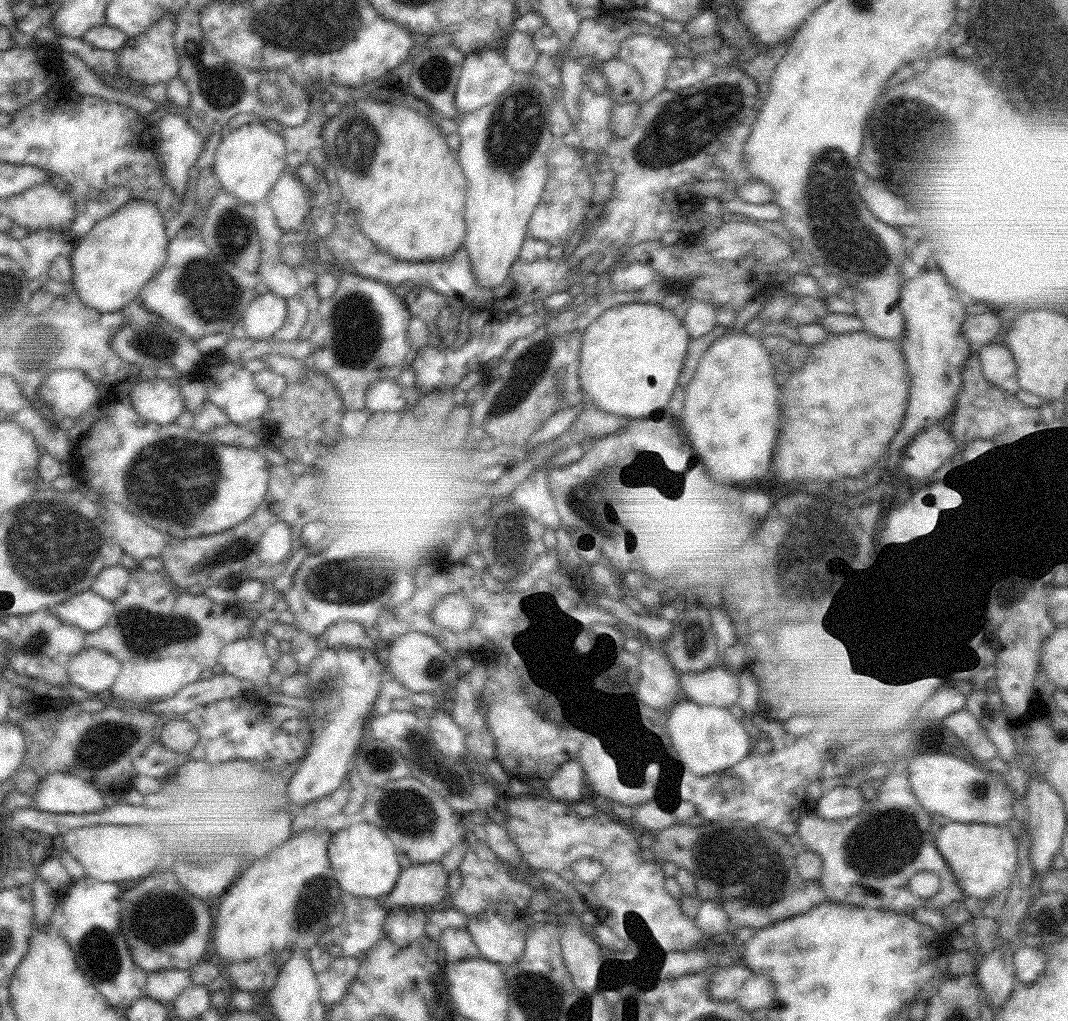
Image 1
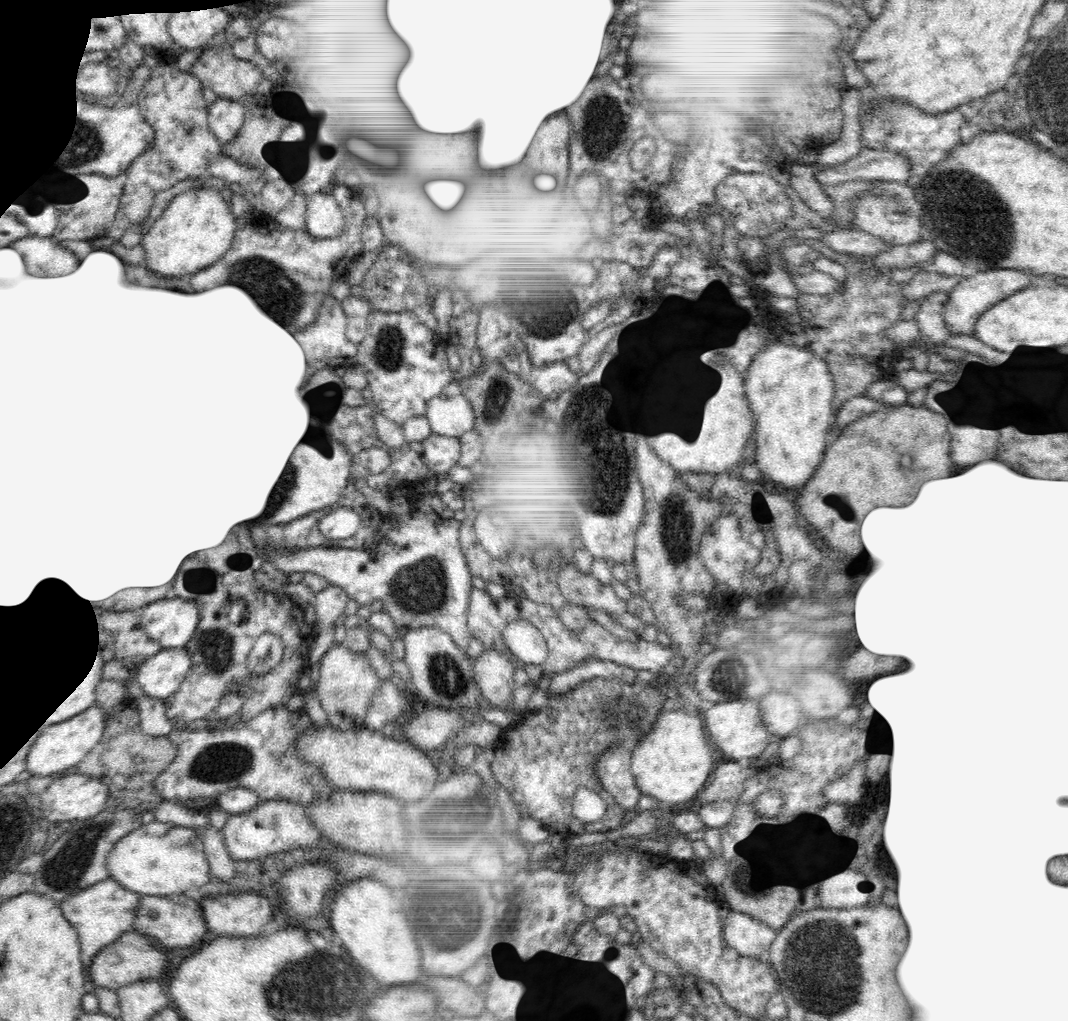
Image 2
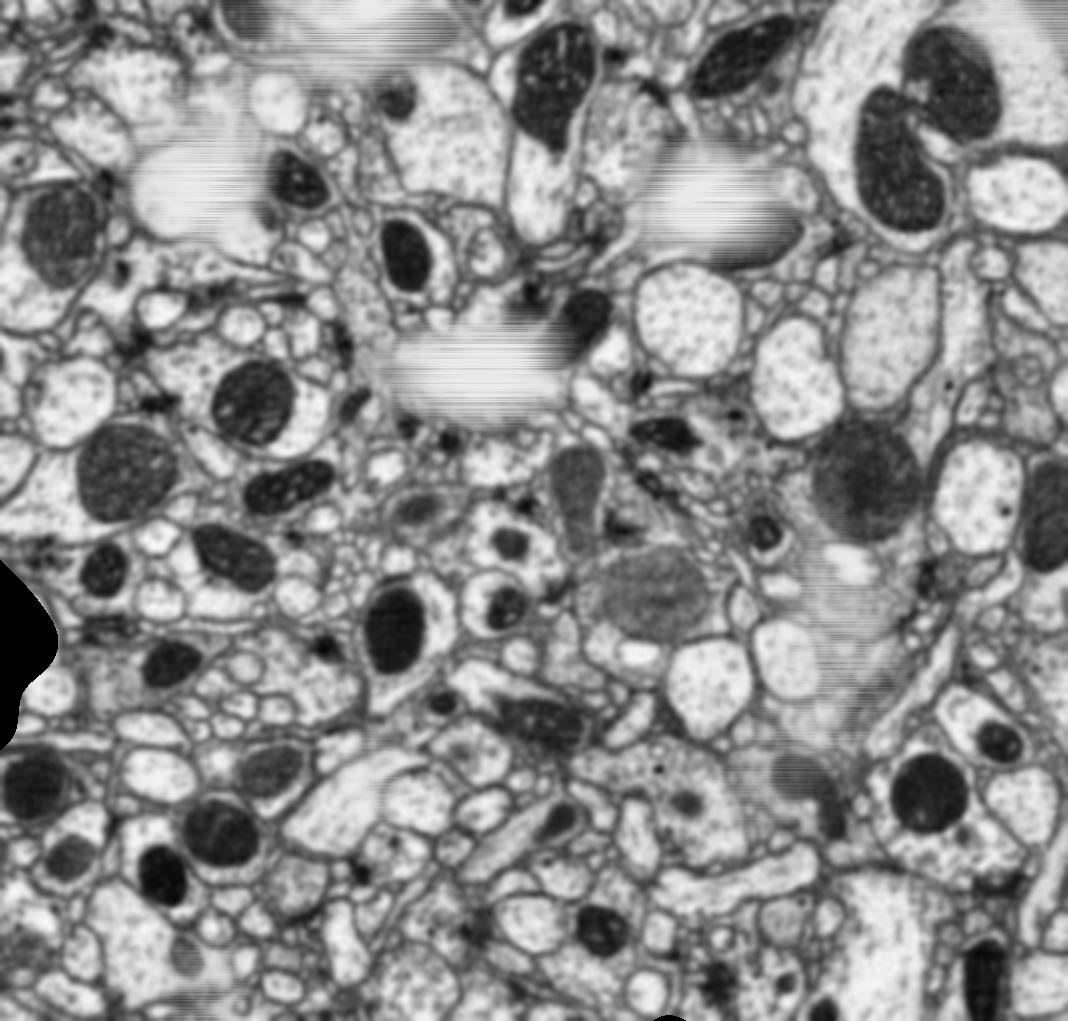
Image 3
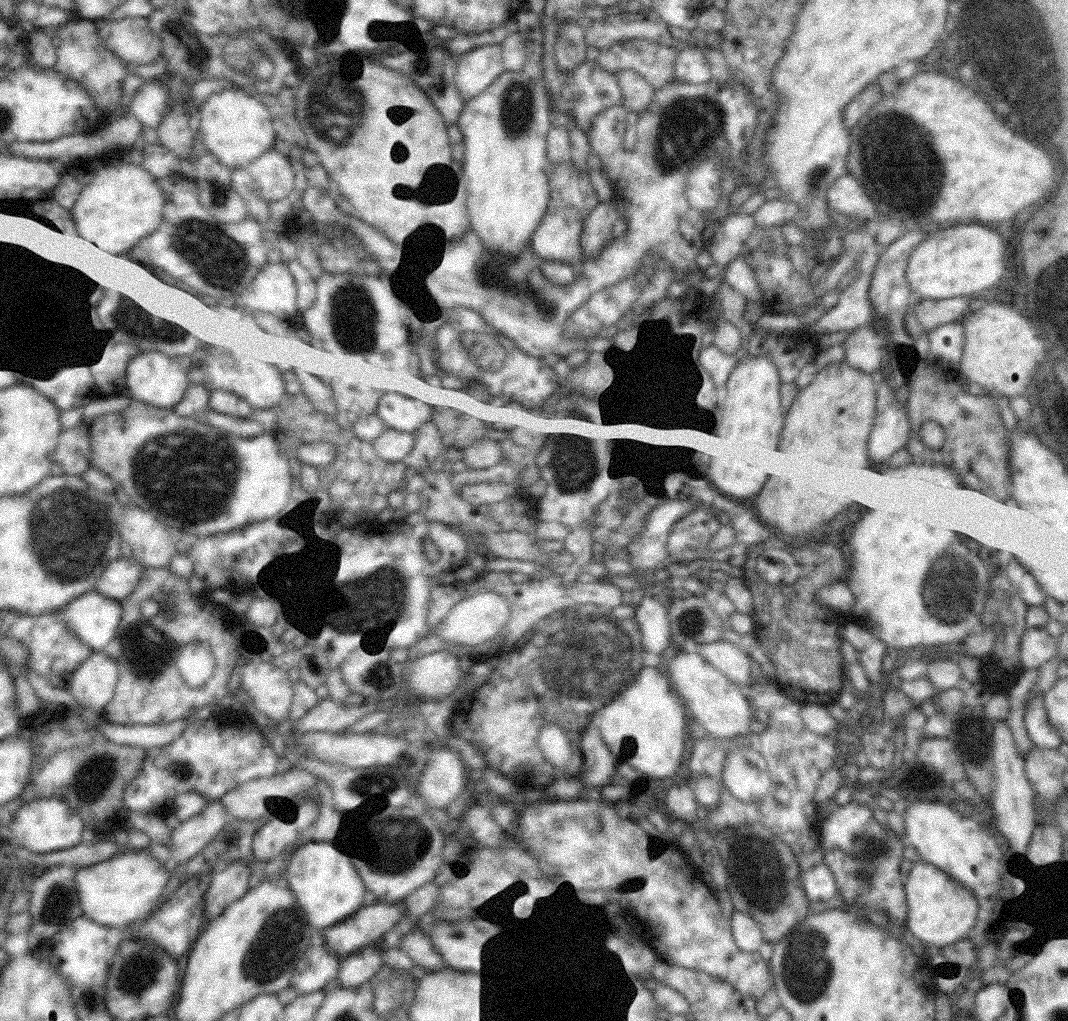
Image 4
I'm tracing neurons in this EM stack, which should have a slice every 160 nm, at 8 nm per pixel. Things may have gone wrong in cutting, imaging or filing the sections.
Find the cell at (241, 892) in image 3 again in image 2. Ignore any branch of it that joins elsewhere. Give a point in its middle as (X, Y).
(139, 999)

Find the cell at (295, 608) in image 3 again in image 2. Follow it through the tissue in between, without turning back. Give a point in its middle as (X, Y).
(348, 686)

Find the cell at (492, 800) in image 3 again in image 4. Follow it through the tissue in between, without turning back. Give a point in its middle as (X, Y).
(370, 923)

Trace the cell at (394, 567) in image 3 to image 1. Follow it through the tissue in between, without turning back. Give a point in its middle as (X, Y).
(342, 634)

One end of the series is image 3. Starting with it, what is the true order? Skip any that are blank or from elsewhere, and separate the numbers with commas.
3, 1, 4, 2

